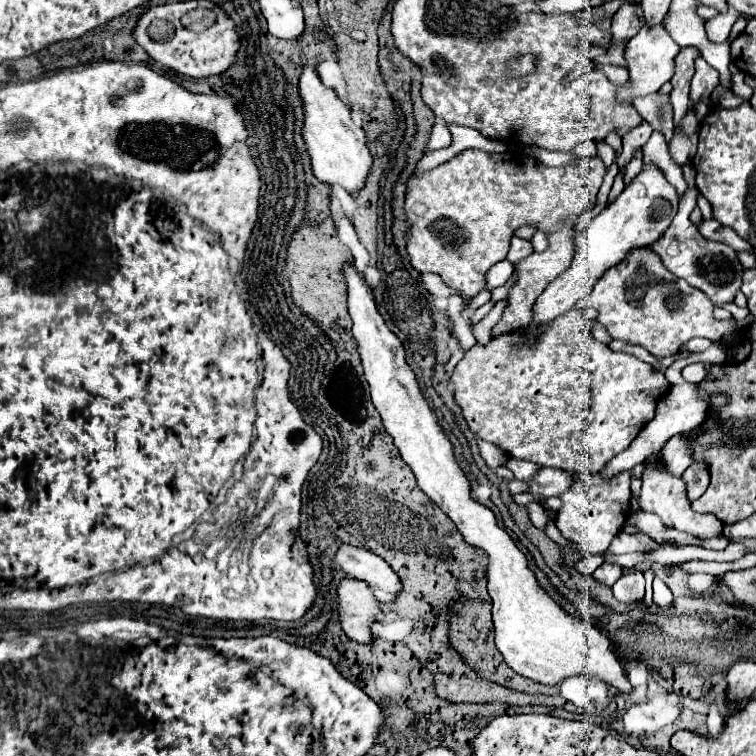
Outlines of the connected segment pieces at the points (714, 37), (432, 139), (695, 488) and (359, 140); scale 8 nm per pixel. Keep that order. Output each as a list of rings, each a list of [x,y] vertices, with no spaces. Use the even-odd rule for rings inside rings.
[[[727,10],[727,14],[719,14],[719,16],[713,16],[705,22],[705,32],[707,32],[707,38],[711,42],[725,42],[729,38],[729,32],[731,32],[731,26],[733,22],[737,20],[739,12],[735,10]]]
[[[437,120],[437,124],[431,128],[431,136],[429,136],[429,142],[425,146],[425,154],[439,150],[439,148],[447,148],[449,144],[451,144],[451,134],[445,128],[445,122]]]
[[[703,462],[691,464],[685,470],[683,480],[685,480],[685,486],[687,486],[687,498],[689,500],[699,498],[699,494],[703,494],[709,486],[709,474],[707,474],[707,468],[703,466]]]
[[[299,66],[297,90],[303,108],[301,136],[305,142],[305,150],[309,152],[311,170],[315,178],[327,184],[339,184],[347,192],[363,188],[363,182],[371,168],[371,154],[365,146],[363,128],[351,120],[349,106],[343,104],[343,100],[339,100],[335,92],[319,80],[313,66]]]

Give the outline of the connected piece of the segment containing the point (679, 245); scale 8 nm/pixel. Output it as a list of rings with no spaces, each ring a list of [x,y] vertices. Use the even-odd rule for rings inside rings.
[[[687,188],[685,196],[681,198],[681,206],[677,216],[673,218],[671,226],[667,228],[667,232],[649,248],[655,250],[661,258],[663,264],[679,278],[687,280],[693,288],[699,288],[701,292],[707,294],[707,298],[713,304],[725,304],[725,302],[733,302],[733,296],[737,296],[737,292],[741,292],[741,284],[743,284],[743,266],[737,258],[737,252],[731,250],[729,246],[723,246],[721,242],[713,242],[707,240],[699,234],[697,226],[689,220],[689,214],[695,208],[697,200],[697,190],[695,188]]]

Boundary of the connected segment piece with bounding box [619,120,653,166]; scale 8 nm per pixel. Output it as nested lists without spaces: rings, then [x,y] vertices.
[[[641,120],[641,124],[635,130],[627,132],[627,136],[623,136],[623,152],[619,156],[619,166],[625,166],[631,160],[633,150],[635,148],[641,148],[649,140],[651,132],[653,132],[651,124],[647,120]]]

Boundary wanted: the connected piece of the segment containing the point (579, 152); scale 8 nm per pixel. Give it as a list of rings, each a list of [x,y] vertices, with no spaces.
[[[581,142],[576,147],[571,148],[569,153],[574,154],[577,157],[589,158],[598,155],[596,144],[598,142]]]

